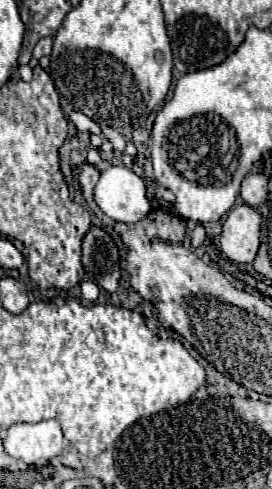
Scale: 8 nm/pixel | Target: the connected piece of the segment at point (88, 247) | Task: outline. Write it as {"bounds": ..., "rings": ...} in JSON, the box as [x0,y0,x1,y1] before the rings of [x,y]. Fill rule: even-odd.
{"bounds":[82,226,120,292],"rings":[[[92,226],[82,240],[82,264],[86,276],[90,276],[100,288],[108,292],[116,290],[120,280],[118,248],[102,228]]]}

